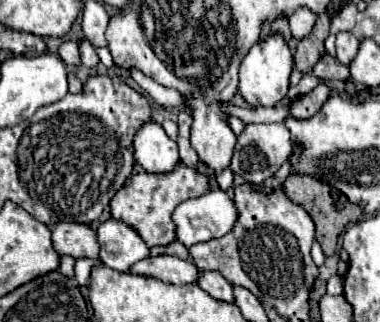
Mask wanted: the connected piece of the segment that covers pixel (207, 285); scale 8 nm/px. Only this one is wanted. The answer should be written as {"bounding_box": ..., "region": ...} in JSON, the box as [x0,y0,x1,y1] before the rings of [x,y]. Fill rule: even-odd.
{"bounding_box":[196,271,234,303],"region":[[[200,271],[200,277],[196,281],[206,293],[210,293],[218,301],[234,303],[232,285],[218,273],[218,271]]]}

